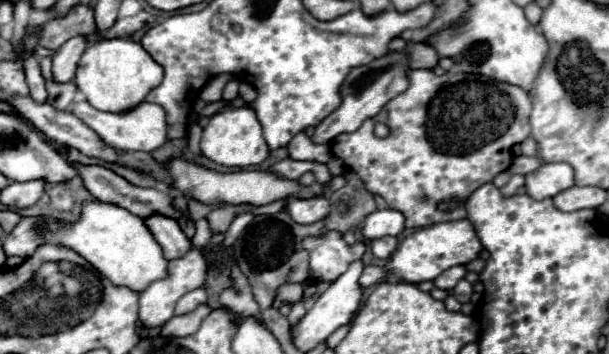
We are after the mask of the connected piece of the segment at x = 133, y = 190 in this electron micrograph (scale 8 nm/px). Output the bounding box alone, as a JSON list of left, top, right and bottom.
[74,163,196,239]

